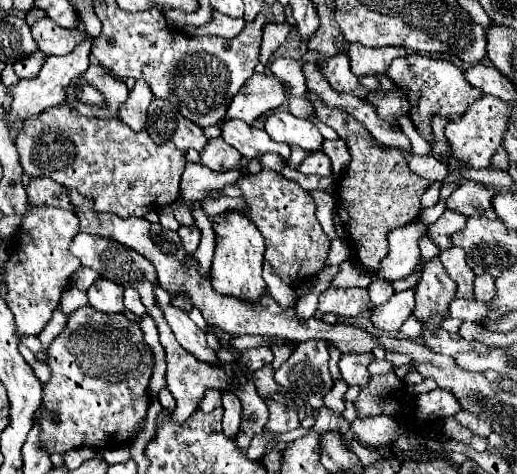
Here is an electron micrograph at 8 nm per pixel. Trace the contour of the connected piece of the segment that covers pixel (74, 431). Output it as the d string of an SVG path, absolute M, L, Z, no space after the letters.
M82 306L72 316L68 316L64 330L56 336L56 340L52 340L50 346L52 346L52 354L50 354L50 348L48 348L48 356L50 356L50 362L48 362L48 366L50 366L50 380L42 386L44 388L42 404L46 408L46 414L40 418L40 444L42 444L42 448L48 448L48 454L54 454L54 452L68 452L68 450L82 448L82 446L108 450L108 448L114 448L114 446L120 446L120 444L128 444L134 438L134 434L138 432L138 428L142 426L144 418L146 418L146 408L150 404L148 380L152 376L152 366L154 366L152 352L150 352L150 348L146 346L146 342L142 338L140 326L134 324L134 322L130 322L122 314L104 314L104 312L96 312L92 306Z

